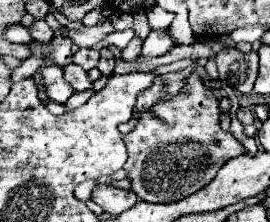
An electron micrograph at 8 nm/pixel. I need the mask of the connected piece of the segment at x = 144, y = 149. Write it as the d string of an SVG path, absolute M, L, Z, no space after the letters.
M190 74L186 92L158 102L150 112L138 118L132 132L124 136L128 160L124 170L128 174L132 192L150 204L170 204L202 190L214 180L218 170L230 158L246 152L246 148L220 128L220 106L212 90L204 88L198 74Z

